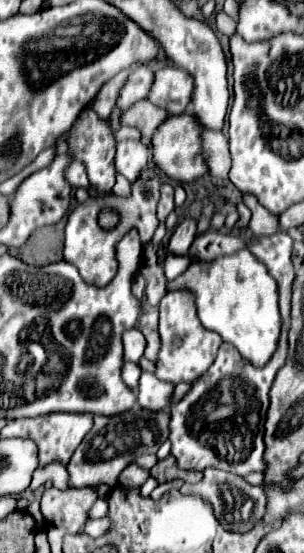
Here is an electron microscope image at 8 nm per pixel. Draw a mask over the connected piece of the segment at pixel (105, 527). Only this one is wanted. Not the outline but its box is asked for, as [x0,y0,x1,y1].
[84,518,112,536]

